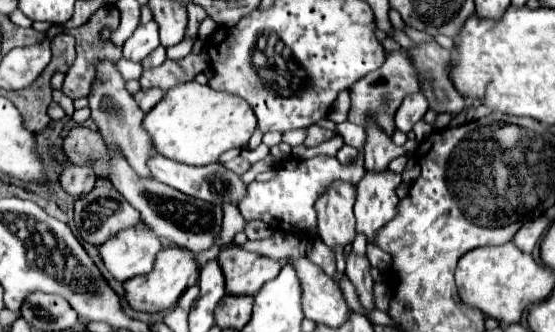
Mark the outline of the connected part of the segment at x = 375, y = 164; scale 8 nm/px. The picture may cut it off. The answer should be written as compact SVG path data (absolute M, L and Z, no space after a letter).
M367 125L367 143L363 149L365 155L365 169L367 171L377 171L383 173L387 171L387 165L391 159L405 155L407 151L415 151L419 145L416 139L410 139L410 147L408 145L393 145L391 137L387 137L379 127L375 125Z

